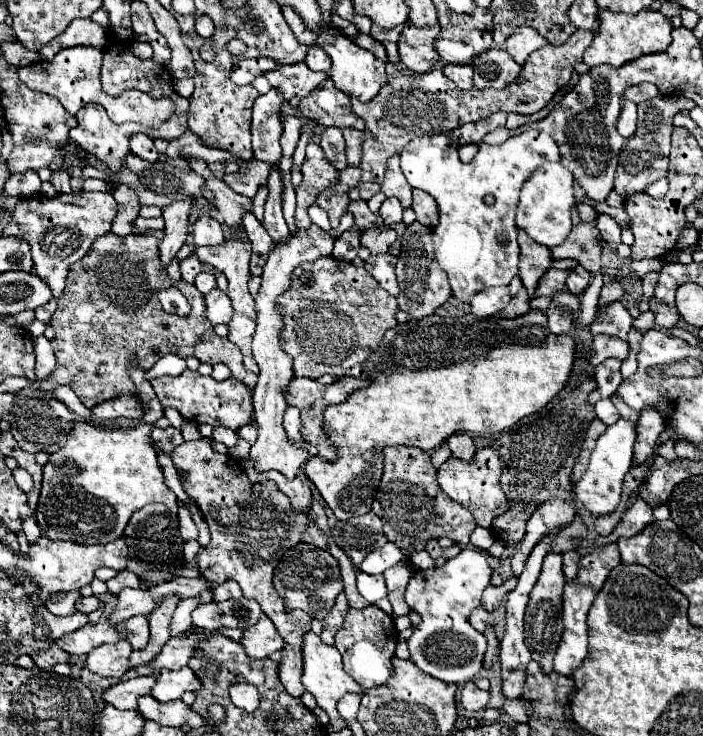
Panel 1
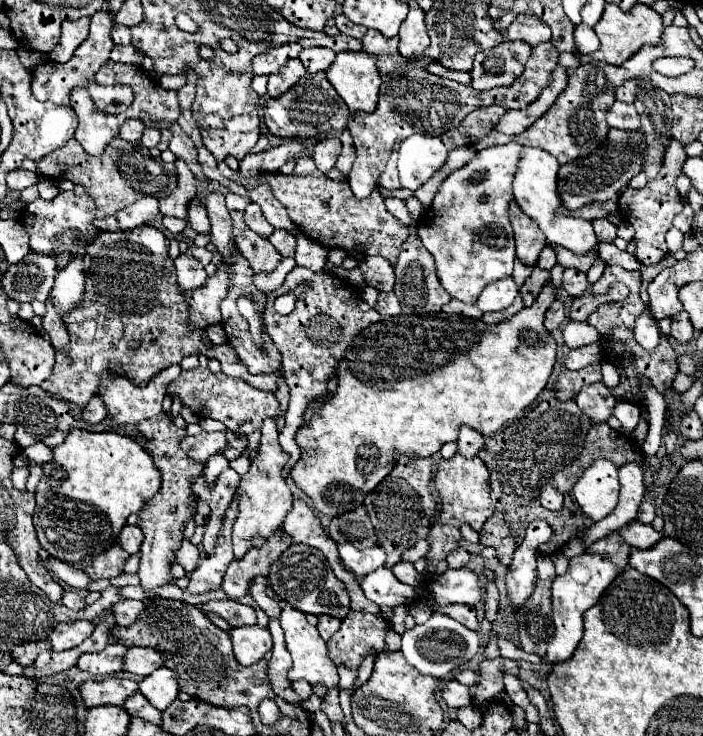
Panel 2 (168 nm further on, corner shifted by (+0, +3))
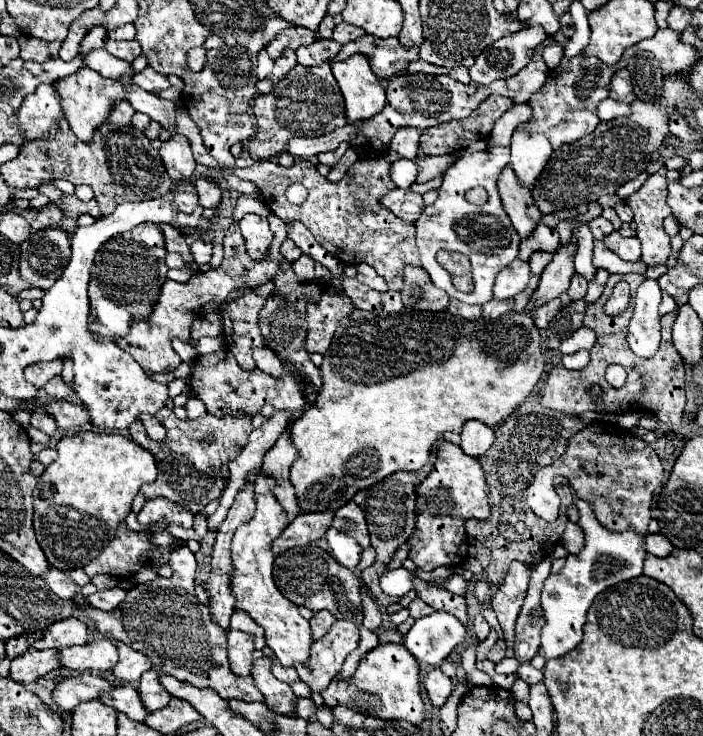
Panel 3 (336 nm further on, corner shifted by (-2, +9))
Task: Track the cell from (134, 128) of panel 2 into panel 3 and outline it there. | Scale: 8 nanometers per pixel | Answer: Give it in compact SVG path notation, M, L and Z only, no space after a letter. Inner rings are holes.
M119 102L113 110L111 110L111 116L109 116L109 122L123 128L123 126L131 126L131 118L135 114L135 108L129 104L129 102Z

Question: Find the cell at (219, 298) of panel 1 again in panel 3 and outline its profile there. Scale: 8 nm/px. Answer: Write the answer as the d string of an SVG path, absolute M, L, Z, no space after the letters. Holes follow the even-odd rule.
M272 213L268 217L269 223L276 223L276 234L273 244L271 244L271 248L267 248L267 256L263 260L251 260L251 256L247 256L247 246L245 246L243 234L239 232L237 222L231 222L231 226L223 238L225 258L223 258L221 266L213 268L209 272L197 272L185 284L167 280L161 288L159 304L155 304L153 314L147 320L133 318L129 334L119 338L117 346L123 348L125 352L129 352L145 372L173 372L181 364L181 358L173 352L173 346L171 346L173 338L177 338L181 342L189 342L189 332L191 332L193 322L203 320L209 312L217 312L233 288L241 288L241 286L257 288L257 286L265 284L267 280L271 280L275 276L275 272L279 270L279 260L283 260L279 246L287 238L285 222Z

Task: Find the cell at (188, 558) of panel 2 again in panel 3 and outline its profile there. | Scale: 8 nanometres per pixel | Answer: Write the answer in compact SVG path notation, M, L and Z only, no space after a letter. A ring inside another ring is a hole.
M181 546L173 550L169 566L173 568L171 578L159 576L153 582L133 586L127 592L125 602L111 612L85 606L85 616L91 618L105 636L143 652L153 662L155 670L167 672L197 688L211 688L225 700L263 700L261 692L255 688L253 676L235 676L231 672L227 660L227 630L211 620L209 608L195 596L195 554L187 546Z

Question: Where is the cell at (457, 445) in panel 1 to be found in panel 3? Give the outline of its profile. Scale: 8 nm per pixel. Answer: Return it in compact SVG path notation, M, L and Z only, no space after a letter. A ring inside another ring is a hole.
M469 420L467 424L463 424L463 430L461 430L461 448L465 454L469 456L483 456L493 440L495 440L495 434L489 426L485 426L483 422L479 420Z

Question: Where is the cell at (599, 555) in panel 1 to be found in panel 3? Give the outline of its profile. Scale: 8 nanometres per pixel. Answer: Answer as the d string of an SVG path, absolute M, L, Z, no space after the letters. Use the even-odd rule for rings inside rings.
M609 422L587 424L583 430L575 432L575 436L571 436L567 452L559 456L559 460L539 468L533 482L525 490L525 500L541 518L547 518L547 506L553 506L555 502L555 476L565 476L577 496L593 504L597 520L603 528L613 532L633 530L641 536L647 534L647 524L651 522L651 500L655 488L659 488L665 480L657 452L631 430Z

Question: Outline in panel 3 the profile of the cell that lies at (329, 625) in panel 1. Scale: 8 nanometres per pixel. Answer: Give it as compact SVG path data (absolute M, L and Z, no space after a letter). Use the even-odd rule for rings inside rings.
M321 610L321 612L317 612L309 622L311 622L313 638L319 640L319 638L323 638L323 636L329 632L329 628L331 628L333 622L335 622L335 616L333 616L331 612L327 612L327 610Z

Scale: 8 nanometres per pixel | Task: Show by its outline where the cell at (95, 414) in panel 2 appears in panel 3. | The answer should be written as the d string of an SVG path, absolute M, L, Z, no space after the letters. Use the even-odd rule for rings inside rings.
M53 400L47 404L47 412L57 420L59 428L73 430L73 428L83 428L89 424L87 420L87 408L83 404L71 404L65 400Z

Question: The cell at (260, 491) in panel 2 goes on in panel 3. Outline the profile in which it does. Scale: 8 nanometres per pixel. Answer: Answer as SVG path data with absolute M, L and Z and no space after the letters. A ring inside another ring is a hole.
M259 474L255 484L253 484L253 494L255 494L255 504L257 504L255 516L247 524L241 524L233 536L235 572L231 576L231 588L233 588L233 594L237 598L235 608L245 610L259 626L263 626L267 644L275 652L277 660L285 668L291 668L295 664L307 662L307 656L309 656L309 650L313 644L313 636L311 636L309 620L305 620L299 614L299 606L291 604L277 590L277 586L273 582L271 572L273 572L273 560L275 558L273 558L269 546L283 532L283 528L289 524L287 512L283 512L283 508L279 508L279 502L275 500L273 490L275 490L275 480Z

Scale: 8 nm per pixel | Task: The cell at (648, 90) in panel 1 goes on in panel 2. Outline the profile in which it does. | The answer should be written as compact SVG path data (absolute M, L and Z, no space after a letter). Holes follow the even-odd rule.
M625 80L617 90L615 90L615 98L627 104L633 104L637 94L637 80Z

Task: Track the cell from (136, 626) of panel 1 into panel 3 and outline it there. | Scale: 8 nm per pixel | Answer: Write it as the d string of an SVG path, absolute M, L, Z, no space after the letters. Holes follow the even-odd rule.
M109 588L105 592L95 592L93 596L87 598L87 602L93 608L99 608L99 610L113 610L113 608L117 608L125 600L125 596L127 596L125 590L121 590L121 588Z

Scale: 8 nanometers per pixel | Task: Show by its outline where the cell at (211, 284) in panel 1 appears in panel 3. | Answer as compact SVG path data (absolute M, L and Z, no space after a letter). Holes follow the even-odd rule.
M183 266L183 268L179 268L179 270L169 270L169 272L167 272L167 278L175 280L175 282L187 282L193 274L195 274L195 270L193 270L191 266Z

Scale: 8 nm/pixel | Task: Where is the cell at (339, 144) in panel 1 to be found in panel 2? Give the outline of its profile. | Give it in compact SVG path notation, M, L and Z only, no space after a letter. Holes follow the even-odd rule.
M335 136L317 142L315 148L313 148L315 166L317 166L321 172L329 172L329 170L335 166L335 160L337 160L339 152L341 152L341 142L339 142L339 138L335 138Z

